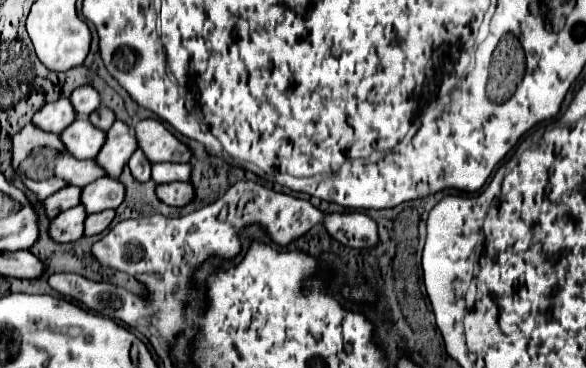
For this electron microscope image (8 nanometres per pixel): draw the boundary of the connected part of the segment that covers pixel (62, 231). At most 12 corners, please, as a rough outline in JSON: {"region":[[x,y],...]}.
{"region":[[73,206],[49,224],[53,242],[83,236],[85,208]]}

